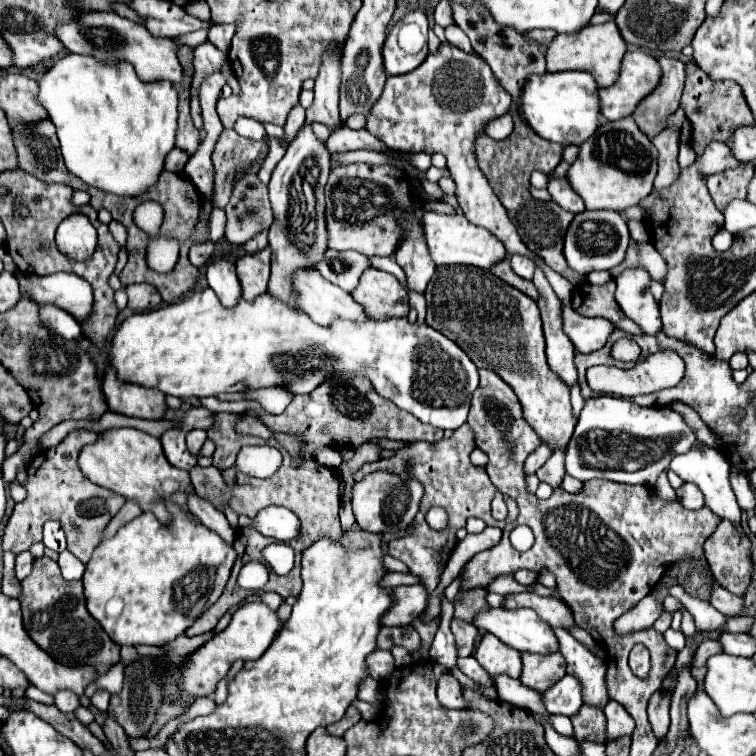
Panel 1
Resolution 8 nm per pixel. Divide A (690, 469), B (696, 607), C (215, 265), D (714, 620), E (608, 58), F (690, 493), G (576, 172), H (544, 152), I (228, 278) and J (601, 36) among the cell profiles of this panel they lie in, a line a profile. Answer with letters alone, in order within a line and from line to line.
A
B D
C I
E J
F
G
H

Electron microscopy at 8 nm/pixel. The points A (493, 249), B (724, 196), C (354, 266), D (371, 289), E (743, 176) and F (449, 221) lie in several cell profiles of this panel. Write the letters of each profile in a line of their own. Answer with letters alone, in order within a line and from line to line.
A F
B E
C
D

